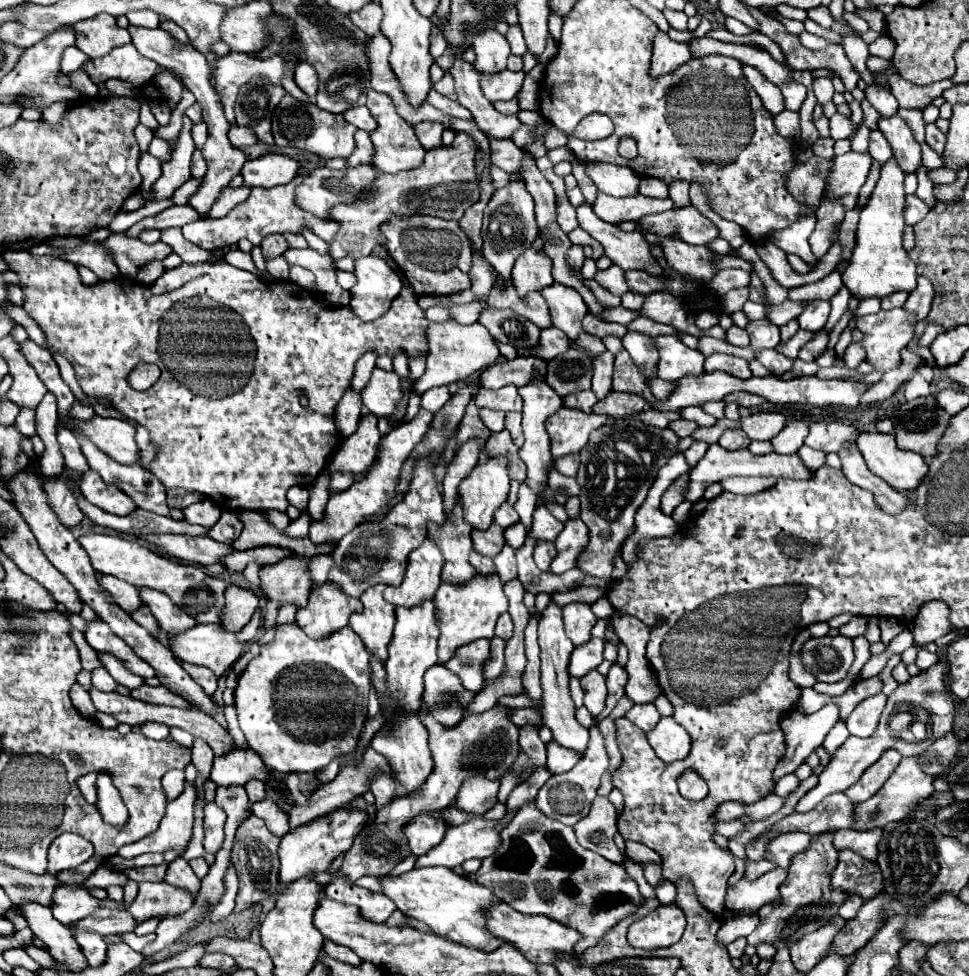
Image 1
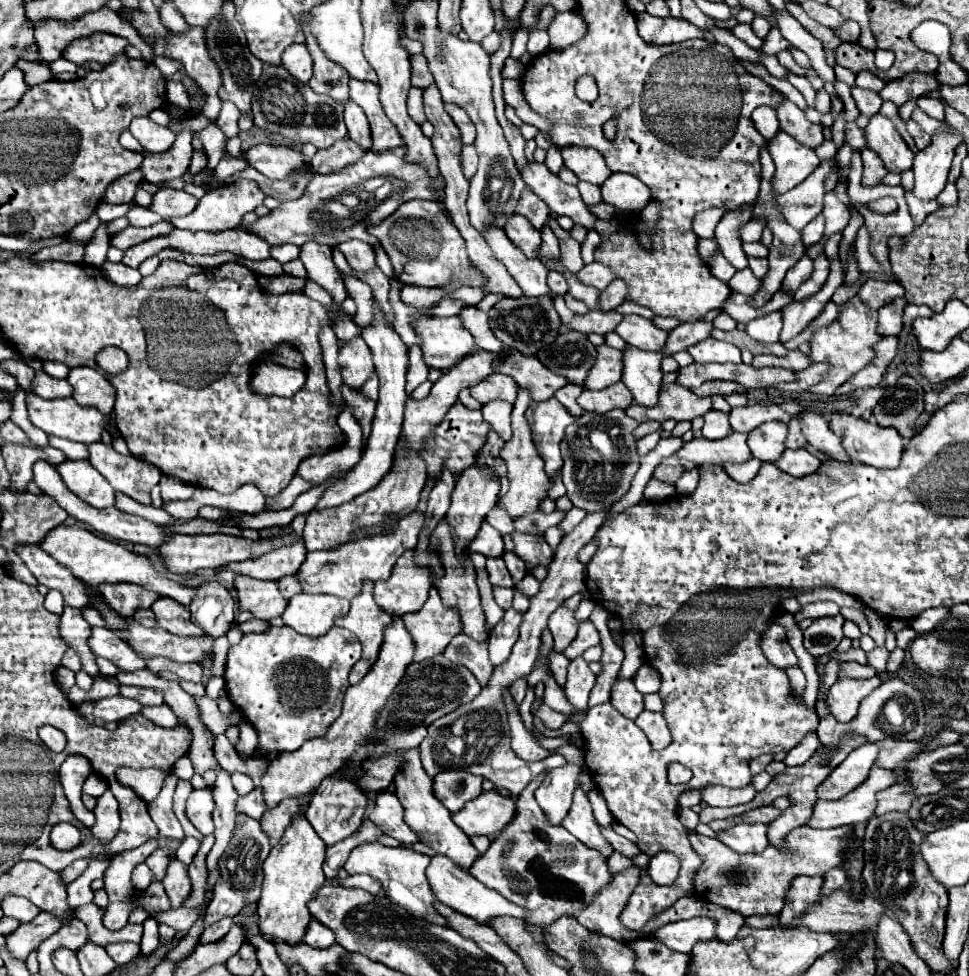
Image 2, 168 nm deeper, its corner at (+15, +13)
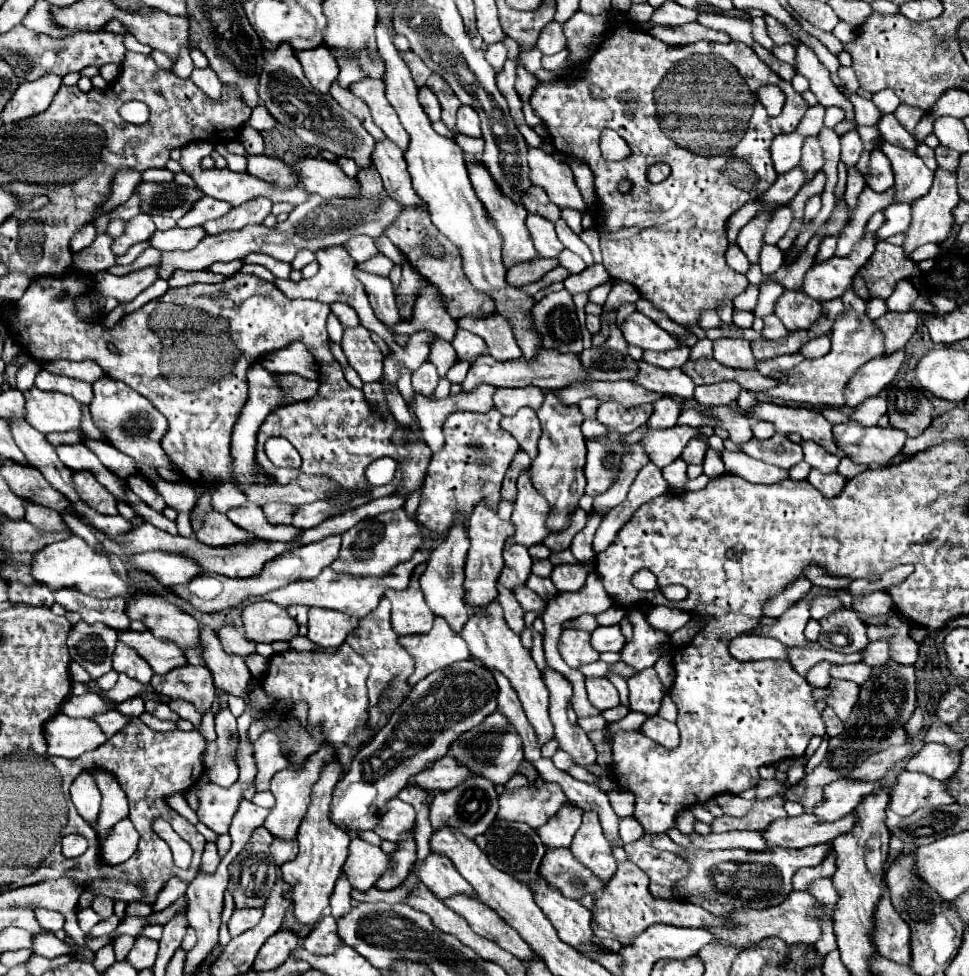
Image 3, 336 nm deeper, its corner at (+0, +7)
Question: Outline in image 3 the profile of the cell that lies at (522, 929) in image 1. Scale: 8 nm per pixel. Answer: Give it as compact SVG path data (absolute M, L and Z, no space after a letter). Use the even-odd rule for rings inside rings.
M431 853L417 865L417 879L439 899L447 899L455 893L467 893L475 897L475 891L451 865L451 861L437 853Z

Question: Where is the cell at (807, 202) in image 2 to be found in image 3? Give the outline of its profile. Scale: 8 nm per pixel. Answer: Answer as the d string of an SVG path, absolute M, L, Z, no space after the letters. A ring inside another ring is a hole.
M787 205L773 211L773 215L769 217L769 229L765 231L765 243L775 245L785 235L791 221L793 221L793 215L791 215L791 209Z

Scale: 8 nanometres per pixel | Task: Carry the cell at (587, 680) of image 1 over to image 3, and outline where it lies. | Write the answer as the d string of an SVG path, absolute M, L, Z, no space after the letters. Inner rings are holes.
M587 679L585 685L589 691L589 701L597 709L605 711L605 709L613 709L619 705L619 693L609 679Z

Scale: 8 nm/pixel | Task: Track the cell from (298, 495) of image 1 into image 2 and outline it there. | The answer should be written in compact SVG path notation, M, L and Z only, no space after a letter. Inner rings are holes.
M305 514L297 515L290 523L291 528L294 528L299 537L296 543L276 549L276 551L270 551L268 555L262 555L256 559L230 563L228 569L234 573L240 573L240 575L252 575L256 579L272 579L272 581L278 581L284 575L296 573L306 555L306 547L302 543L302 531L305 523Z

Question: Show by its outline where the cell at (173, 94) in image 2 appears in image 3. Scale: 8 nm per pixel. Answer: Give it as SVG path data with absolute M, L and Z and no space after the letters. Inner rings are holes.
M181 49L181 51L179 51L179 61L177 61L177 65L173 67L173 73L175 73L177 77L181 77L181 79L189 79L191 71L193 71L193 61L191 61L191 57L189 57L189 51L187 51L187 49Z

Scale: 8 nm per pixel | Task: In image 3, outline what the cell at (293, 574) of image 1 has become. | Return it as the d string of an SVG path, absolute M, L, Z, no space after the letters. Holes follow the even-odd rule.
M267 601L243 609L243 627L245 637L253 643L289 643L299 631L295 619L289 617L287 609L279 609Z

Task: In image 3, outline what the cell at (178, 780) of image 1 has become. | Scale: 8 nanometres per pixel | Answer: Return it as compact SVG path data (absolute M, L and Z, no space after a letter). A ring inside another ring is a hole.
M175 795L175 797L171 797L171 803L169 803L181 817L185 817L187 821L191 821L193 825L197 825L197 815L195 815L195 811L189 807L189 803L185 801L185 797L183 795Z

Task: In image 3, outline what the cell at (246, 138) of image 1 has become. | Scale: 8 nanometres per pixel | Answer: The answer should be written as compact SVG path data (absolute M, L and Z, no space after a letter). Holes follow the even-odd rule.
M257 105L257 107L253 109L253 113L251 113L249 125L255 127L257 131L271 131L271 129L277 125L277 121L275 121L275 117L267 111L265 105Z

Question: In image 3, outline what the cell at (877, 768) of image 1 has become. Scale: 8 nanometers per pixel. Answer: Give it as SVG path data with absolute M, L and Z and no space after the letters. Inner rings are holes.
M839 779L829 783L823 789L823 801L813 809L813 813L825 823L825 821L837 821L851 813L859 801L873 793L877 789L875 783L865 781L851 781L851 779Z

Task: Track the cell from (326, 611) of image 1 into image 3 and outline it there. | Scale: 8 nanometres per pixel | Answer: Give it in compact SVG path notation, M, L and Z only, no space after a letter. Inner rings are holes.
M309 609L307 637L317 647L339 647L357 623L359 619L347 617L345 613L335 613L329 609Z

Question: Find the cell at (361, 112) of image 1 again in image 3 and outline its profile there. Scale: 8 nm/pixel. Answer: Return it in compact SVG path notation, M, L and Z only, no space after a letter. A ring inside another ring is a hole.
M391 139L377 143L373 165L377 167L383 179L383 187L387 189L387 195L391 199L401 203L403 207L425 207L423 199L411 187L411 175L405 165L403 151Z

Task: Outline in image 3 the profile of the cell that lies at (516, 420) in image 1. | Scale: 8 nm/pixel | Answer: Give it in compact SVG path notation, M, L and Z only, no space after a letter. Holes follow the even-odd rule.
M525 407L525 409L519 409L511 417L503 417L501 427L517 439L521 449L531 459L537 457L537 441L539 441L539 435L541 435L541 427L539 427L539 421L537 421L537 415L535 415L533 409Z

